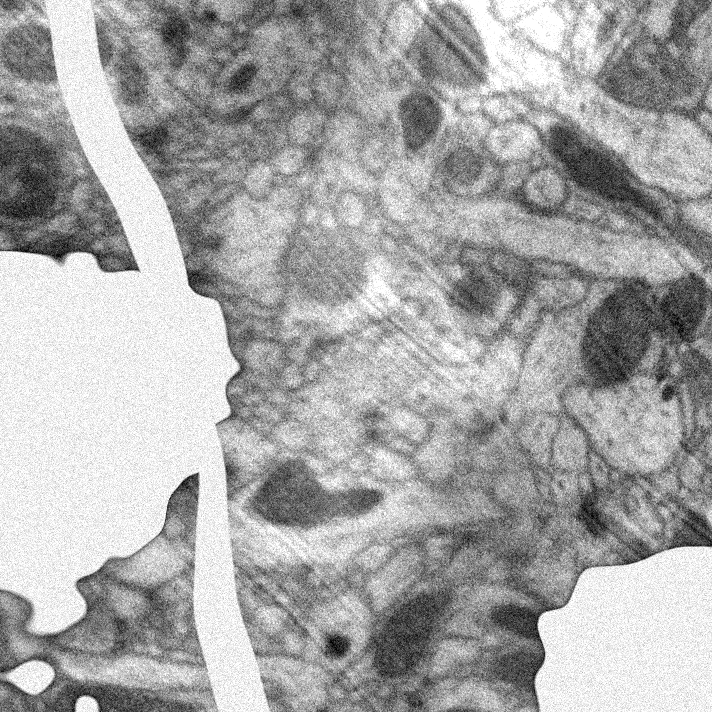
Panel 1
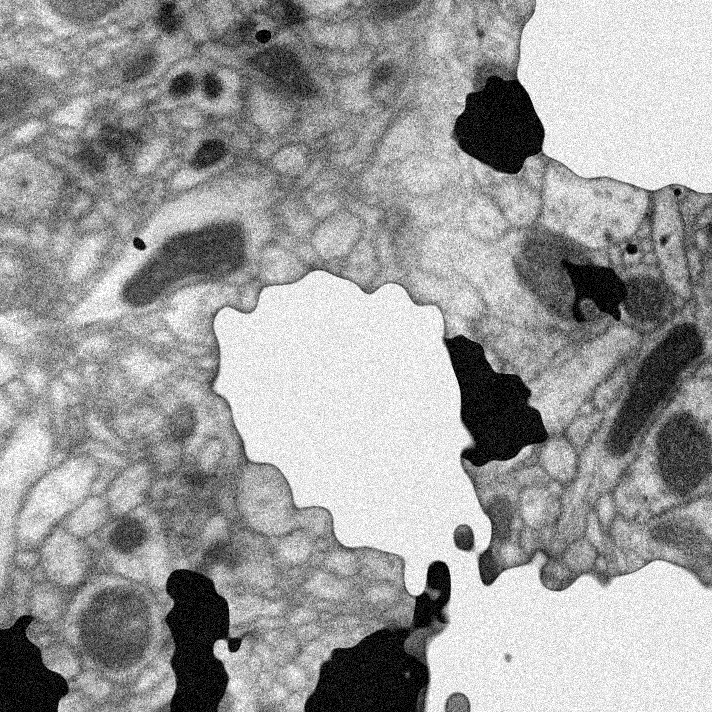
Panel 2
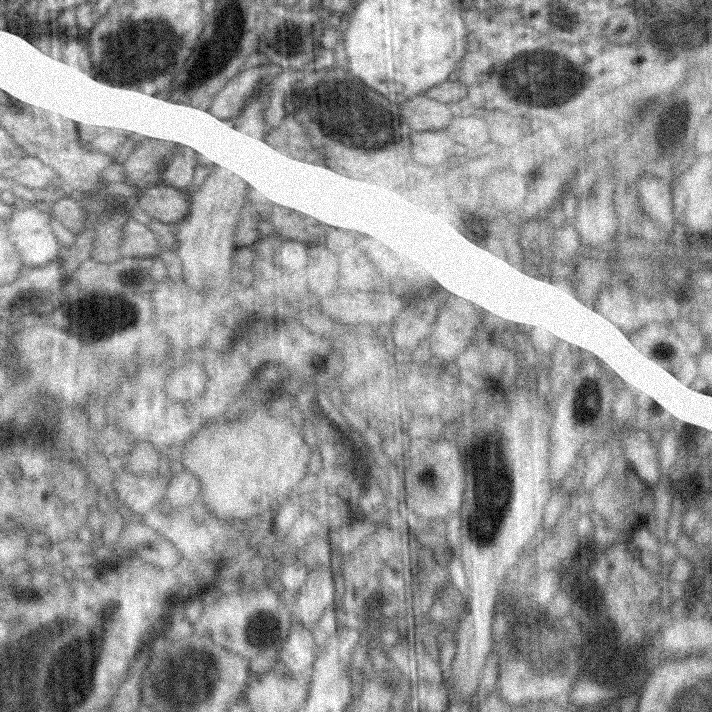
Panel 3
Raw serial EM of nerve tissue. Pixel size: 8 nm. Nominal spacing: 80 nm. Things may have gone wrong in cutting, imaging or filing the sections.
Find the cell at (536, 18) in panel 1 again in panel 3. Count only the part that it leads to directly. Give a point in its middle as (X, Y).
(29, 228)

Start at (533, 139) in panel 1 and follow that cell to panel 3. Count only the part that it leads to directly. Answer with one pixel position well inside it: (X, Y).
(138, 239)

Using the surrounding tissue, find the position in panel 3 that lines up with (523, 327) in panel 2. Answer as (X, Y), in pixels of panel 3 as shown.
(313, 152)

